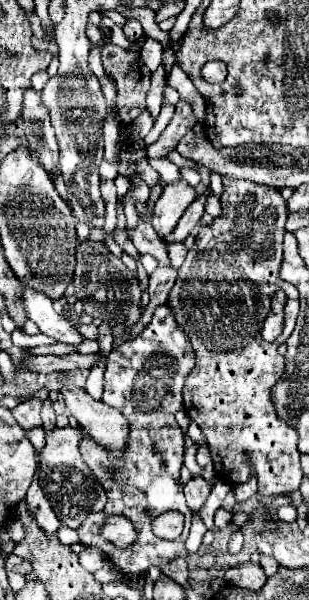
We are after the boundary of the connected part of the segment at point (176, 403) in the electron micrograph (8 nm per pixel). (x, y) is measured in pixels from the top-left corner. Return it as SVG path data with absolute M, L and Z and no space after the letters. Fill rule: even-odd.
M167 304L159 306L149 326L135 340L113 350L105 362L105 390L101 402L117 408L129 422L125 458L121 460L123 466L115 484L111 484L111 480L103 476L105 452L91 450L91 436L83 432L83 460L107 492L107 506L103 512L125 514L127 518L131 518L139 532L139 540L127 550L115 550L105 540L99 540L99 534L95 534L93 540L85 540L83 536L79 536L79 540L83 544L101 548L107 558L115 564L115 568L127 578L139 578L151 566L161 566L177 558L187 558L187 550L183 546L187 538L185 532L173 542L159 540L151 532L151 518L167 510L177 510L185 518L189 516L183 498L183 484L179 482L179 470L183 466L183 430L175 420L175 412L183 408L183 376L187 376L193 366L195 354L187 344L187 334L179 328L179 324L175 324L171 308L167 308Z

